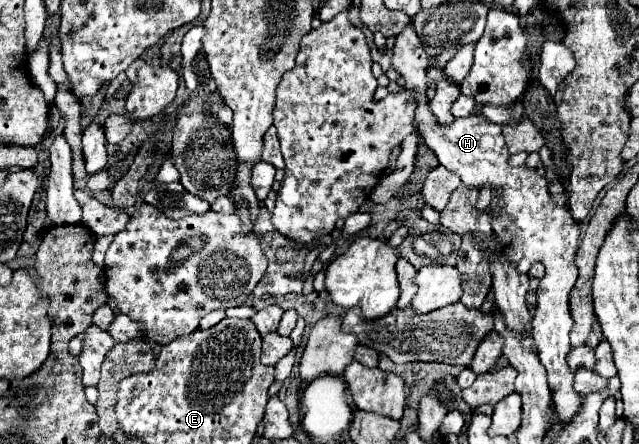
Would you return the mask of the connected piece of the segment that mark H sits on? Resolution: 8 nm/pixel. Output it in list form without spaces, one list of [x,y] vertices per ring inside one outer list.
[[[409,22],[401,34],[395,38],[393,46],[393,68],[405,78],[405,90],[417,90],[417,114],[415,122],[419,126],[419,134],[425,144],[435,152],[439,164],[459,174],[465,186],[483,190],[485,184],[491,188],[491,204],[487,206],[487,214],[491,218],[493,234],[499,242],[501,254],[509,258],[509,262],[519,270],[527,272],[531,262],[541,262],[545,266],[547,278],[541,278],[537,290],[537,310],[531,320],[531,336],[535,348],[539,352],[541,364],[549,374],[549,388],[553,392],[553,402],[559,418],[569,422],[581,404],[581,394],[573,390],[573,372],[567,368],[565,356],[569,354],[569,332],[573,326],[569,314],[569,292],[577,280],[575,268],[575,252],[581,234],[581,224],[571,216],[567,206],[557,206],[549,192],[549,182],[535,168],[527,168],[525,164],[515,168],[509,164],[509,148],[505,146],[505,138],[501,134],[501,126],[489,122],[481,114],[473,114],[467,118],[457,118],[451,126],[439,126],[435,116],[427,106],[427,60],[421,40],[417,38],[413,24]]]

